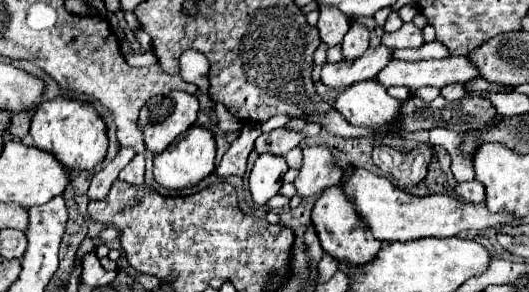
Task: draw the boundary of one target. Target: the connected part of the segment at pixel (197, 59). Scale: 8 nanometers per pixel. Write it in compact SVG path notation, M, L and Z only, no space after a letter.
M192 49L185 51L179 59L179 66L179 75L187 83L198 85L202 91L208 92L209 77L207 77L207 73L209 73L209 63L207 63L207 57L203 53Z

